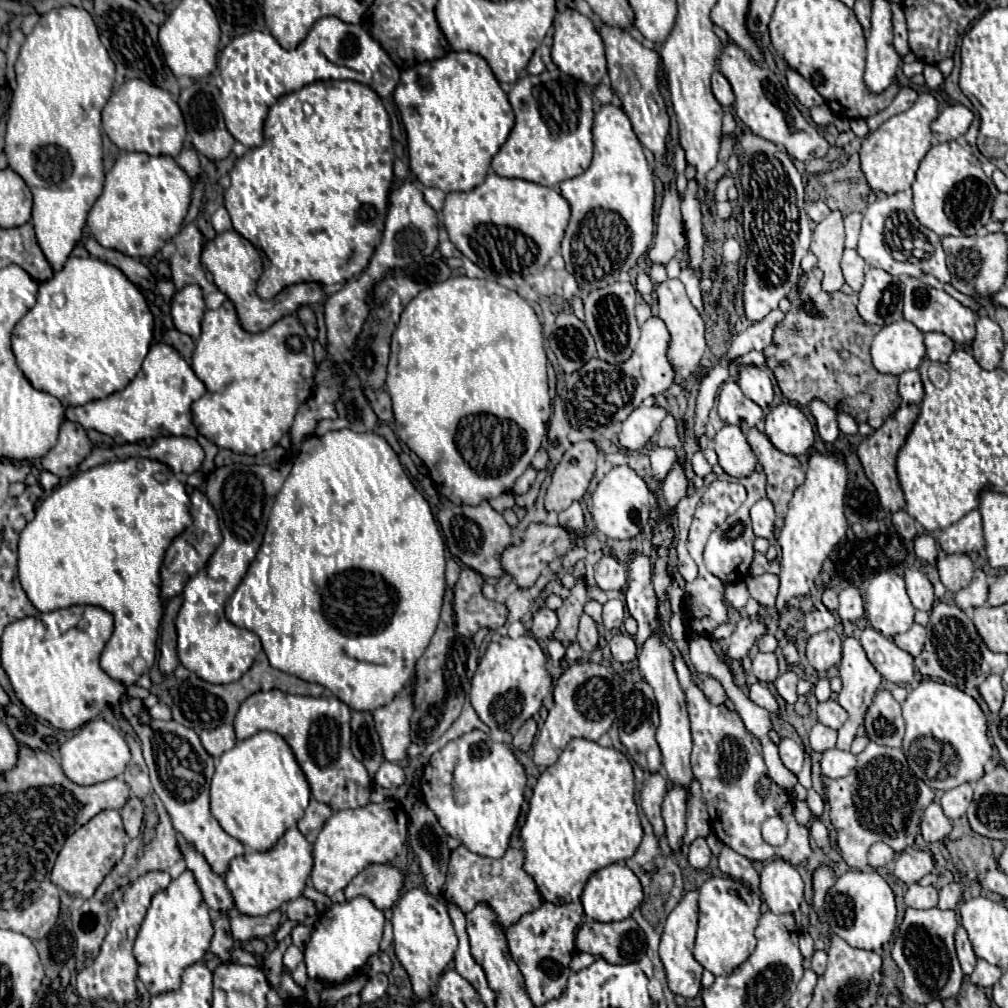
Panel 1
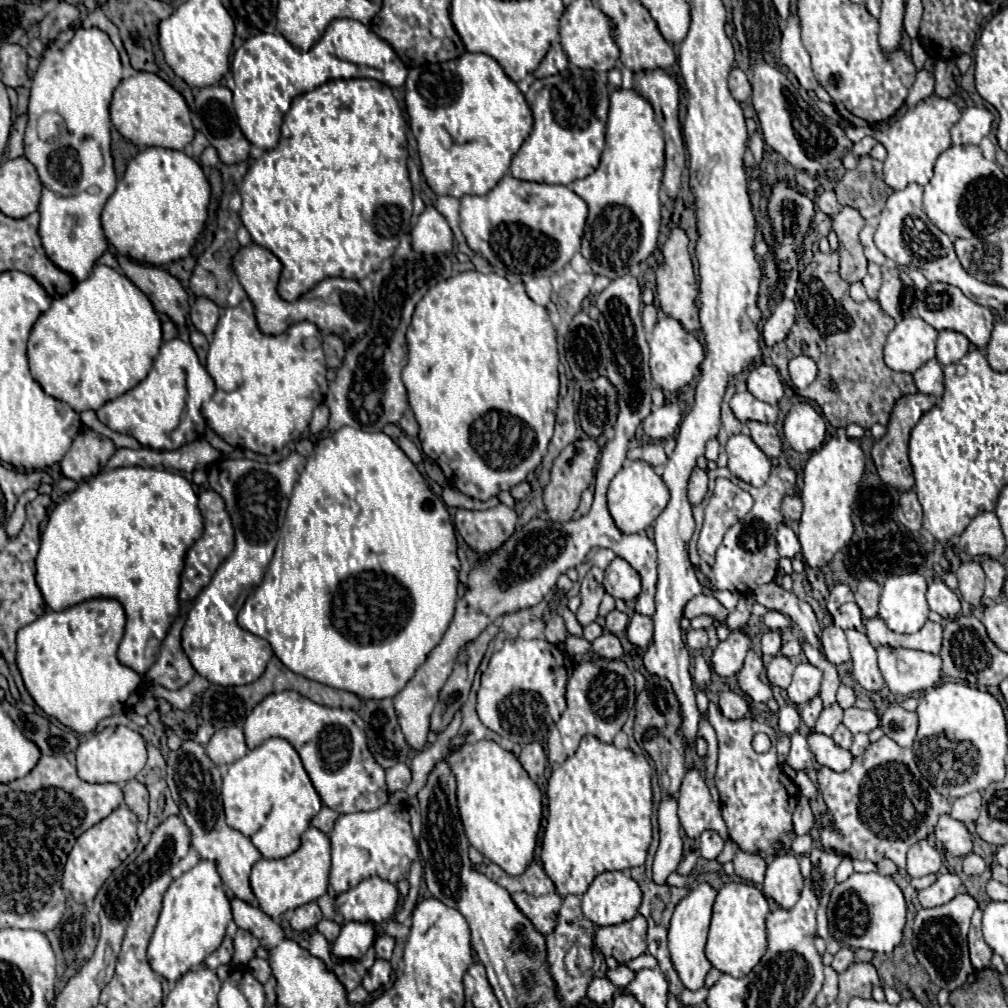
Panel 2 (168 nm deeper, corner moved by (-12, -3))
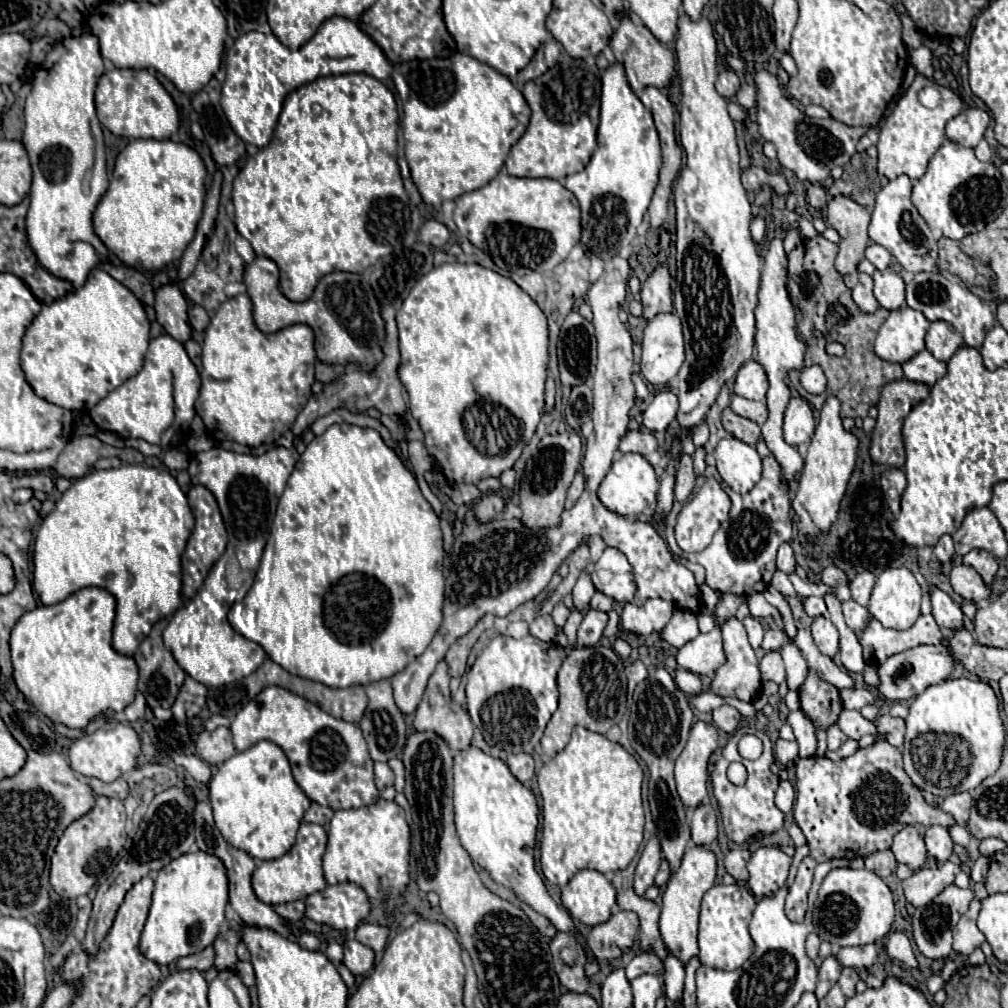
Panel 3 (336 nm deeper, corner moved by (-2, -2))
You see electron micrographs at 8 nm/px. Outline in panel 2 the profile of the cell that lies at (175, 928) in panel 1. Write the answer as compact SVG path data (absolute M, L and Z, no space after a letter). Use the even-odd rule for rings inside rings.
M200 860L192 870L176 878L164 894L164 908L148 944L148 962L152 970L174 984L180 976L198 964L204 964L206 956L220 948L230 920L232 912L222 886L222 878L218 876L212 862Z

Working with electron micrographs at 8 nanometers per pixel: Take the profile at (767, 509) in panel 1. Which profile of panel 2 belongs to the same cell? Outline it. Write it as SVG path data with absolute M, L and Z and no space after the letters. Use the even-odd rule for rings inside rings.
M784 522L778 524L778 532L776 532L776 546L780 556L788 556L794 558L800 552L800 542L796 538L796 534L792 532L790 526L786 526Z

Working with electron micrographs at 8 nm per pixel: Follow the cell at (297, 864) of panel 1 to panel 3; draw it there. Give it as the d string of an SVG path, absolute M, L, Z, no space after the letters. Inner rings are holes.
M302 823L298 829L298 841L294 843L294 847L282 855L280 859L274 861L264 861L254 877L252 877L252 887L258 895L260 901L268 903L268 905L278 905L278 903L288 903L288 901L296 901L296 899L304 899L310 893L322 891L326 887L324 881L324 873L322 873L322 857L326 851L326 843L328 843L328 835L326 829L322 825L314 825L314 823Z

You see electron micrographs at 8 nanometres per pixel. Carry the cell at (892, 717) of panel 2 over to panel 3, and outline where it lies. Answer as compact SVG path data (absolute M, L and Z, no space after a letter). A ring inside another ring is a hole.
M880 715L876 719L876 727L886 737L886 741L890 745L902 749L902 741L904 741L904 719L896 719L896 717L890 717L890 715Z

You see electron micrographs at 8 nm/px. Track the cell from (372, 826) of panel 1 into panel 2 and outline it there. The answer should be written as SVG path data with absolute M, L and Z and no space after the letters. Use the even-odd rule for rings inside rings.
M384 804L372 812L342 814L330 834L332 842L332 870L330 886L336 894L342 894L370 876L380 876L388 882L398 882L408 876L412 860L418 856L414 850L414 836L410 828L408 808L404 804Z

